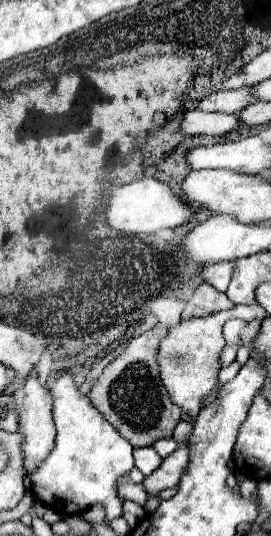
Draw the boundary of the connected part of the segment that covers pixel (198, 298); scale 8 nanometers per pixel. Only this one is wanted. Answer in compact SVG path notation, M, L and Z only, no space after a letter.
M201 284L193 292L193 296L187 300L185 310L183 310L183 320L209 316L209 314L221 312L221 310L229 310L233 306L235 304L231 304L231 300L223 292L215 290L211 284Z

